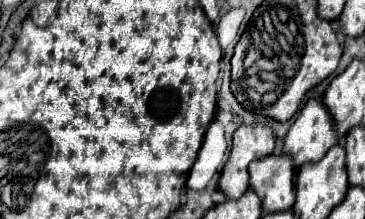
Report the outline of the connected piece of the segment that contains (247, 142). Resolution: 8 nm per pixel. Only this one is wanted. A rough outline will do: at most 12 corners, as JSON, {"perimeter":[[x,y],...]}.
{"perimeter":[[241,123],[219,189],[235,199],[249,187],[249,163],[275,151],[267,123]]}

